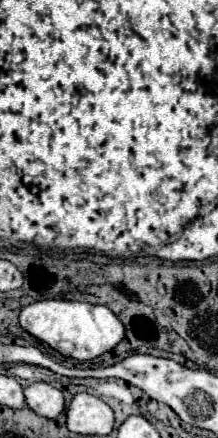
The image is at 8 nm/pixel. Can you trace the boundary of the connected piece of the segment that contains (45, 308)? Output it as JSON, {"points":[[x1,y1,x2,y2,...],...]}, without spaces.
{"points":[[40,300,24,306,18,320,28,334,46,342,60,354,76,358,80,362,110,352,124,338,124,326,118,320,118,316,110,308,100,304,86,304,72,300]]}

